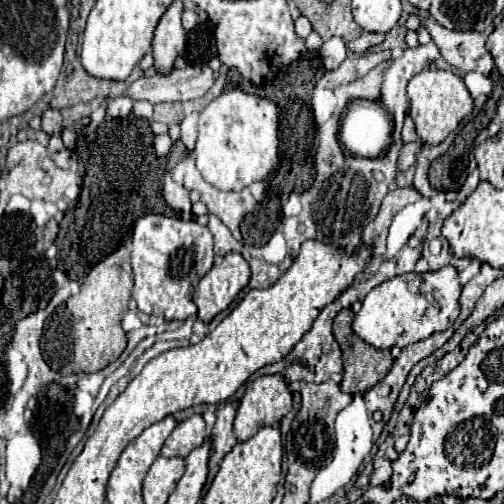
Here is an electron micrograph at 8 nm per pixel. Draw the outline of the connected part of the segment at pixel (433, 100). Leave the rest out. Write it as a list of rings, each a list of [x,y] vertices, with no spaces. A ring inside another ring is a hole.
[[[425,69],[423,73],[417,73],[407,85],[407,97],[409,97],[409,115],[415,121],[417,135],[431,145],[441,143],[451,131],[457,129],[459,121],[473,111],[473,99],[463,79],[443,69]]]

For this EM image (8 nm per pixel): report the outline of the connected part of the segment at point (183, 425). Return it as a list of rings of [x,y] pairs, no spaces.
[[[193,415],[185,421],[181,421],[175,431],[167,437],[161,455],[163,457],[187,457],[195,447],[199,447],[209,437],[207,425],[201,415]]]

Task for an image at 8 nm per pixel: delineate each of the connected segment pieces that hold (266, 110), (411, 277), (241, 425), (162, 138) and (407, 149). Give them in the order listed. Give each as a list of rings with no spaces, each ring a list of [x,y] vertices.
[[[239,89],[221,93],[199,115],[199,137],[195,143],[195,159],[199,173],[207,183],[221,191],[239,191],[251,185],[253,181],[263,181],[269,175],[269,171],[279,163],[277,129],[279,129],[279,109],[273,101],[259,95],[243,93]]]
[[[445,265],[437,271],[417,275],[405,273],[393,277],[391,281],[385,281],[371,289],[371,293],[363,299],[363,307],[353,321],[353,331],[365,343],[377,349],[391,349],[395,345],[403,349],[409,343],[417,343],[437,331],[445,331],[447,327],[451,327],[459,315],[459,295],[461,283],[457,277],[457,269],[451,265]]]
[[[263,375],[247,385],[235,417],[235,437],[251,439],[263,425],[279,423],[291,411],[291,391],[283,375]]]
[[[167,133],[165,135],[155,135],[153,137],[153,147],[155,147],[157,157],[167,157],[169,151],[173,149],[173,139]]]
[[[417,143],[403,145],[397,161],[397,171],[407,171],[415,163],[415,153],[417,153]]]

